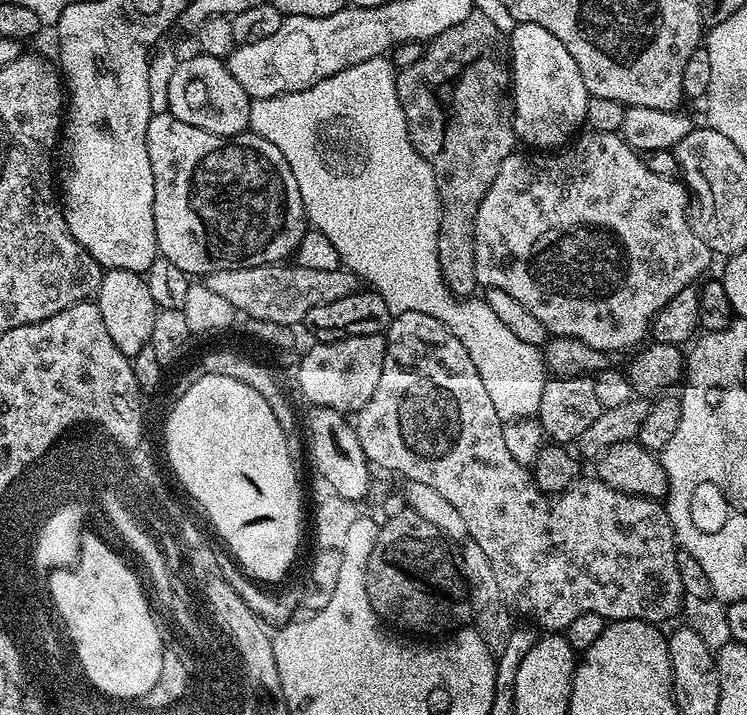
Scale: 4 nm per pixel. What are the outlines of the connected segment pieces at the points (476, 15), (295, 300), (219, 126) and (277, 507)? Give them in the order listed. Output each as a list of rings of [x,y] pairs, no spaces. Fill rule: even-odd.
[[[474,10],[462,22],[458,22],[458,26],[450,26],[450,30],[446,30],[442,34],[438,34],[435,38],[427,41],[422,58],[418,58],[418,62],[414,62],[414,66],[406,66],[399,69],[396,73],[396,89],[398,90],[398,102],[402,102],[402,110],[400,113],[406,114],[406,126],[408,127],[408,140],[414,146],[414,150],[418,150],[418,154],[422,154],[422,158],[426,158],[426,162],[434,170],[436,175],[436,185],[440,191],[440,220],[438,230],[438,264],[442,270],[443,280],[446,281],[449,290],[455,294],[457,298],[468,298],[473,295],[474,290],[477,291],[476,271],[474,270],[474,222],[478,218],[478,206],[482,202],[482,198],[486,198],[486,190],[490,190],[490,182],[494,182],[494,178],[498,178],[498,166],[502,166],[502,162],[506,162],[506,158],[512,155],[517,147],[516,131],[514,130],[514,122],[512,114],[514,111],[514,96],[510,91],[512,82],[512,74],[510,71],[510,44],[506,39],[506,34],[494,26],[488,15],[483,11]]]
[[[295,262],[218,270],[203,277],[202,282],[214,290],[214,294],[226,298],[226,302],[230,302],[230,306],[245,317],[291,326],[304,322],[314,307],[325,306],[358,291],[358,277],[343,267],[338,270],[306,270],[306,266],[298,266]]]
[[[195,55],[189,60],[181,59],[176,65],[174,78],[170,78],[168,111],[182,122],[198,126],[198,130],[210,130],[210,134],[236,136],[239,132],[249,131],[252,97],[238,86],[225,61],[213,56]]]
[[[206,374],[204,378],[198,378],[194,386],[190,386],[185,392],[177,395],[176,405],[168,412],[168,421],[162,425],[163,455],[172,467],[173,477],[178,481],[179,487],[192,495],[196,499],[196,504],[205,512],[207,523],[220,528],[219,539],[226,547],[232,551],[232,556],[245,568],[247,575],[253,581],[264,582],[262,580],[280,580],[292,568],[292,563],[296,560],[296,551],[300,548],[300,480],[298,470],[290,458],[290,450],[287,444],[287,434],[278,424],[273,410],[270,410],[269,403],[262,394],[258,394],[251,386],[246,386],[246,382],[238,381],[235,378],[222,377],[219,374]]]

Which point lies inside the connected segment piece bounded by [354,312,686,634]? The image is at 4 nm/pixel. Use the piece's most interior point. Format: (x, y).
(591, 549)

